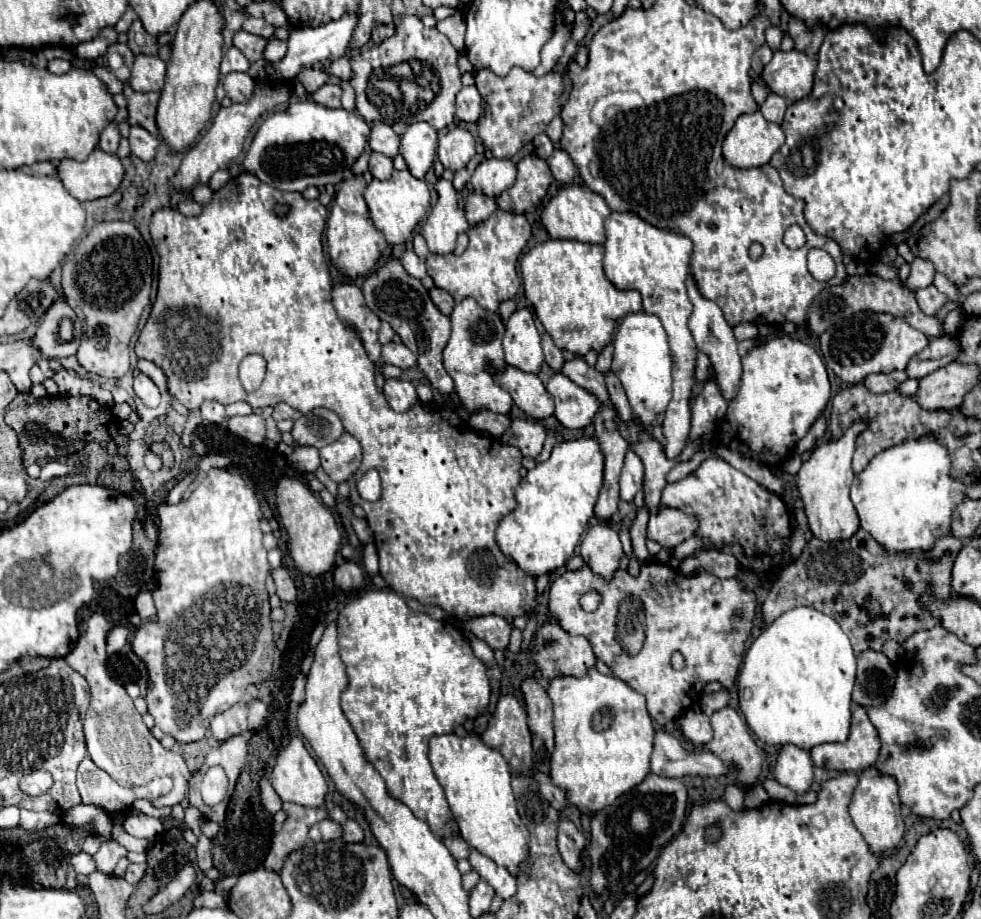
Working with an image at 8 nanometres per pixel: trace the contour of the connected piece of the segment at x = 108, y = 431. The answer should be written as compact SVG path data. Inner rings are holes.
M20 393L8 407L6 411L6 421L8 425L12 425L20 437L20 445L24 449L24 465L36 463L40 459L62 459L68 455L74 455L78 451L82 451L86 447L86 443L96 441L100 443L110 455L126 455L128 451L128 437L120 433L118 423L112 415L106 415L102 411L102 407L98 405L96 399L92 397L66 397L66 395L58 395L58 397L44 397L44 401L36 401L30 393Z

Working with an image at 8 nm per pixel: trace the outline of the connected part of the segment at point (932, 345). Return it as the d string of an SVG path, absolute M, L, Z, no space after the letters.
M948 335L936 337L926 345L924 351L912 357L912 361L906 367L906 375L908 379L922 379L924 375L956 361L958 353L960 353L960 343L954 337Z

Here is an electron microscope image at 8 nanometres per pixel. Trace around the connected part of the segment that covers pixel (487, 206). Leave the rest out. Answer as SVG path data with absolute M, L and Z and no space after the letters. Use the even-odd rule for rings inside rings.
M470 193L470 195L466 197L466 203L464 203L466 221L468 221L470 225L480 223L480 221L486 221L496 209L498 209L498 207L496 207L496 199L484 197L484 195L478 195L478 193Z

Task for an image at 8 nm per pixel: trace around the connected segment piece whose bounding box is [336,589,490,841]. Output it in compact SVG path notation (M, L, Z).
M372 589L352 599L338 615L338 647L346 663L350 687L342 697L342 711L348 717L366 761L382 775L392 799L404 803L416 819L430 825L436 839L460 835L456 819L446 803L444 791L428 761L428 739L454 733L456 725L476 719L488 707L490 679L484 663L472 653L464 633L448 621L436 621L420 611L412 611L406 599L392 589Z

